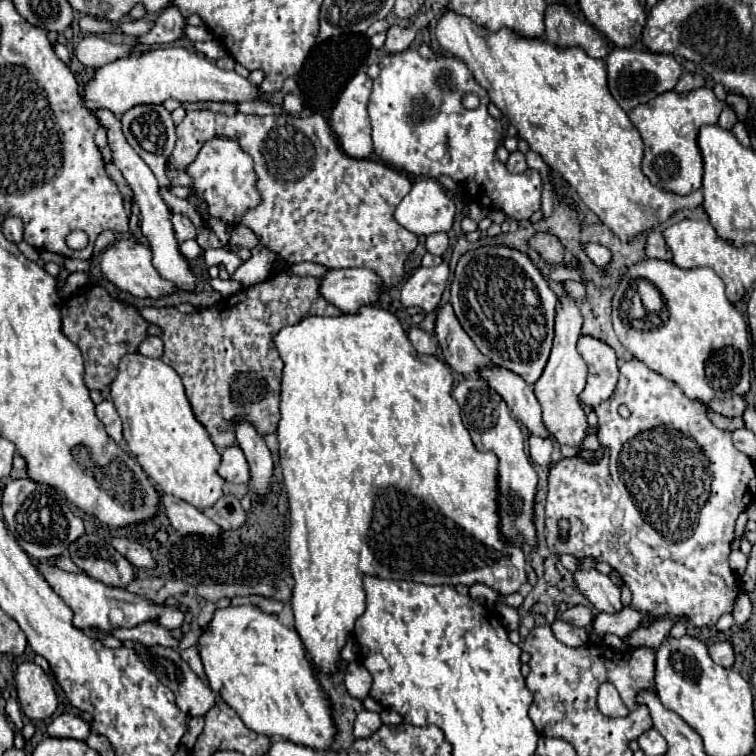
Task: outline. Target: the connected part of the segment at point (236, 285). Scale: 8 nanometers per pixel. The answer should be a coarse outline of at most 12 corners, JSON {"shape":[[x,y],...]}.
{"shape":[[210,279],[214,291],[230,297],[242,289],[240,281]]}

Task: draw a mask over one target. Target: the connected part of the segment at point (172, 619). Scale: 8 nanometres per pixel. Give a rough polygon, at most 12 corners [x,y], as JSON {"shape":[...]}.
{"shape":[[162,605],[162,625],[178,629],[184,615],[176,607]]}

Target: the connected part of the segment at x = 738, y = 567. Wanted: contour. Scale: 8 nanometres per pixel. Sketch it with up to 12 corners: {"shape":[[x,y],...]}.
{"shape":[[740,549],[730,553],[730,567],[738,577],[744,575],[748,557]]}

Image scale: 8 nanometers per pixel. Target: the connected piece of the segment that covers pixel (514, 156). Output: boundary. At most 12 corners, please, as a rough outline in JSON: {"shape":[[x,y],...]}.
{"shape":[[520,151],[510,153],[506,169],[524,173],[528,169],[526,157]]}

